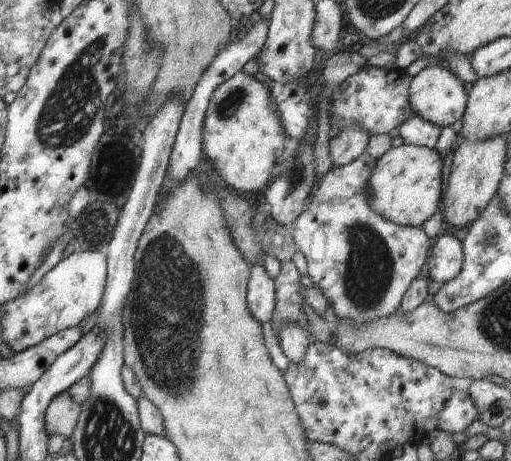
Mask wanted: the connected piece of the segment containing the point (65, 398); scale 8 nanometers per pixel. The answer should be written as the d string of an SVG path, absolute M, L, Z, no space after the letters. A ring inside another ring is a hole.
M63 391L51 400L44 416L47 434L57 433L71 438L76 427L82 404L76 403L74 398Z

